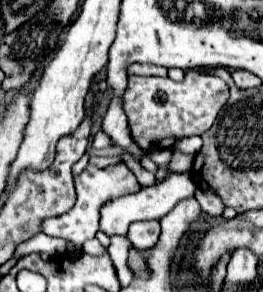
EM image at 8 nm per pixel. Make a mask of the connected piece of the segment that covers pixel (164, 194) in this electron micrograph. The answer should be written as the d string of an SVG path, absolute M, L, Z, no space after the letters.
M187 173L183 175L169 175L163 183L153 185L153 187L143 187L141 191L133 193L133 195L125 195L125 197L117 197L107 201L101 207L101 225L99 231L103 231L105 235L113 237L113 235L127 235L127 229L133 221L143 221L143 219L161 219L163 215L167 215L181 199L187 199L195 193L195 183L191 181L191 177Z

